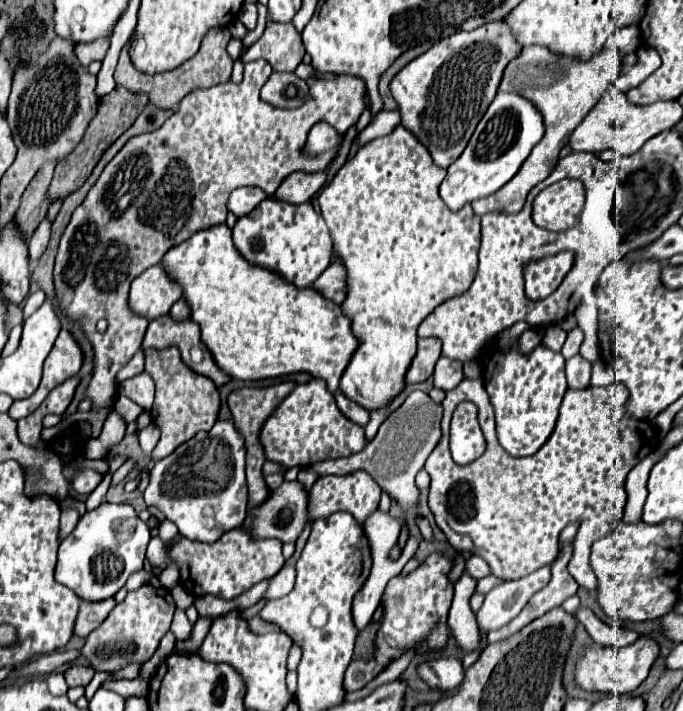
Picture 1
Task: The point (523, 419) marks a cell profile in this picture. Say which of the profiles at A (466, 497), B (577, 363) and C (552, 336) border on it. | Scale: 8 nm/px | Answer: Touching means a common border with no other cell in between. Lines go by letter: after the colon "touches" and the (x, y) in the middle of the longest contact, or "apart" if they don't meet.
A: touches (495, 424)
B: touches (565, 374)
C: touches (550, 348)

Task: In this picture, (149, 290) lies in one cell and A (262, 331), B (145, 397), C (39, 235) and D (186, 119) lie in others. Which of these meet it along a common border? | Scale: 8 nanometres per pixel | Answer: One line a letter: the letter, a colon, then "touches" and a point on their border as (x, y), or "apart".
A: touches (172, 278)
B: apart
C: apart
D: touches (129, 289)

